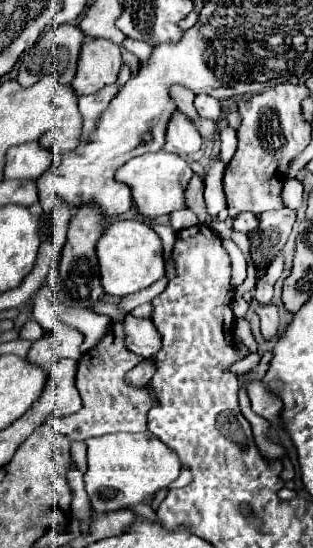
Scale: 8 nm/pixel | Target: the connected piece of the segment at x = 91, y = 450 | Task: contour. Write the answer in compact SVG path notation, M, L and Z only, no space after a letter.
M111 432L87 438L85 490L93 512L113 512L129 504L141 504L149 494L167 488L181 472L181 462L151 432Z

